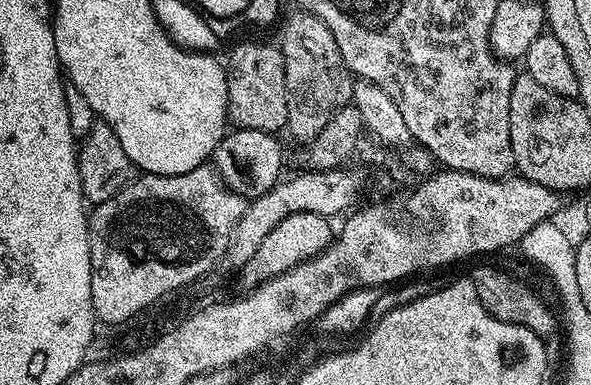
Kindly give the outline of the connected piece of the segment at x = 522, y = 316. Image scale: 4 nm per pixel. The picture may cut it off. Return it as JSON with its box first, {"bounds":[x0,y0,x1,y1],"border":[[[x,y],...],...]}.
{"bounds":[471,267,563,369],"border":[[[477,267],[471,272],[471,278],[475,285],[475,293],[479,293],[479,301],[491,317],[499,321],[507,321],[511,325],[523,325],[523,329],[531,329],[539,341],[543,341],[543,349],[547,353],[547,361],[550,368],[556,369],[563,363],[563,327],[559,322],[559,315],[552,311],[541,300],[537,291],[532,291],[521,279],[500,271],[497,267]]]}

